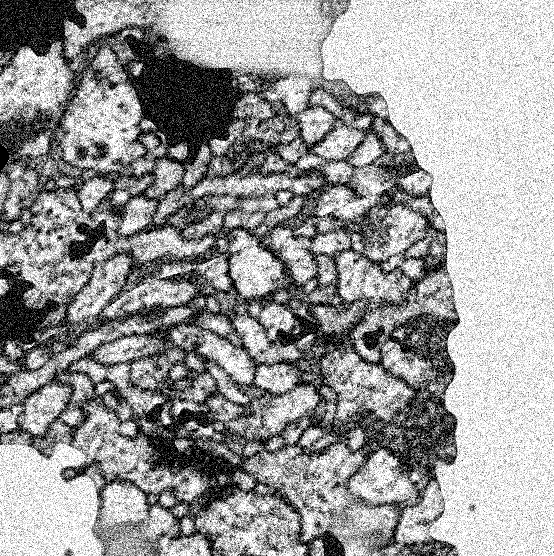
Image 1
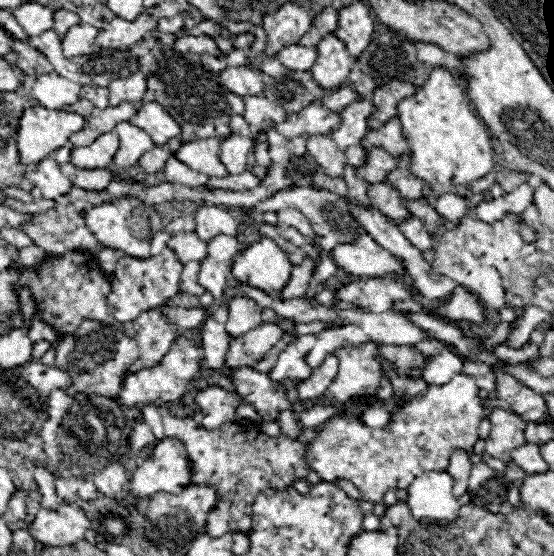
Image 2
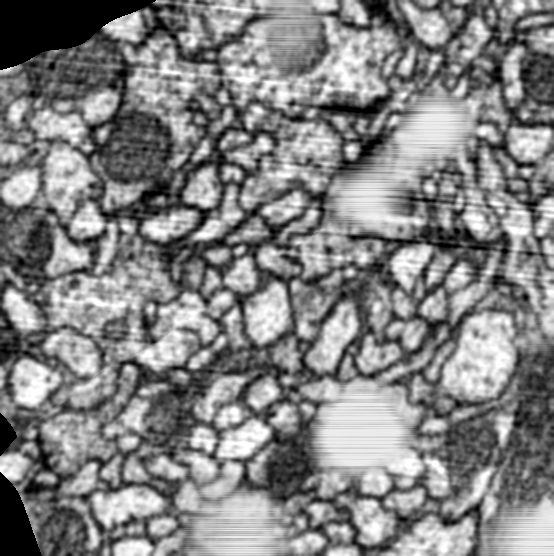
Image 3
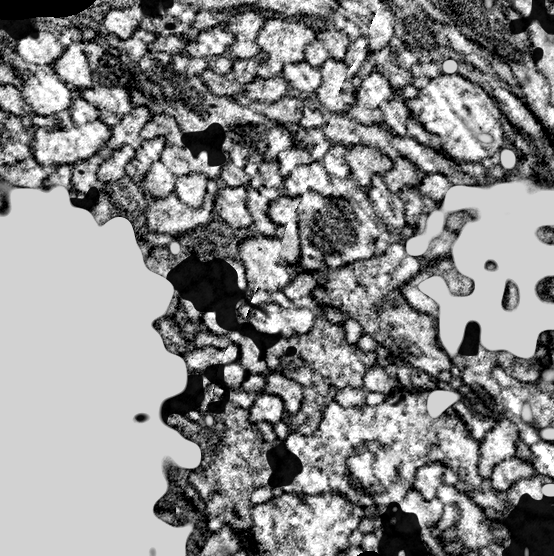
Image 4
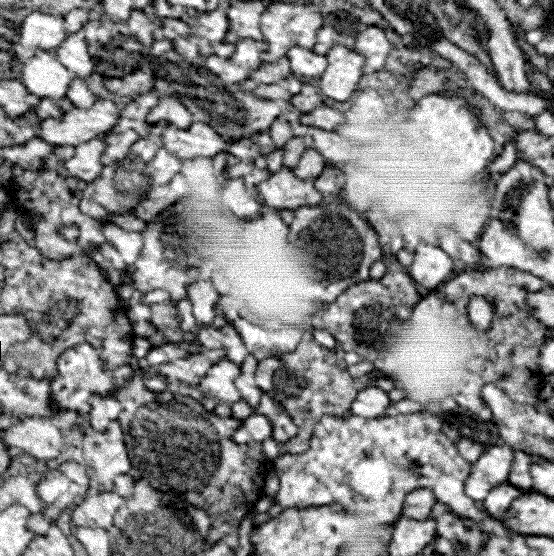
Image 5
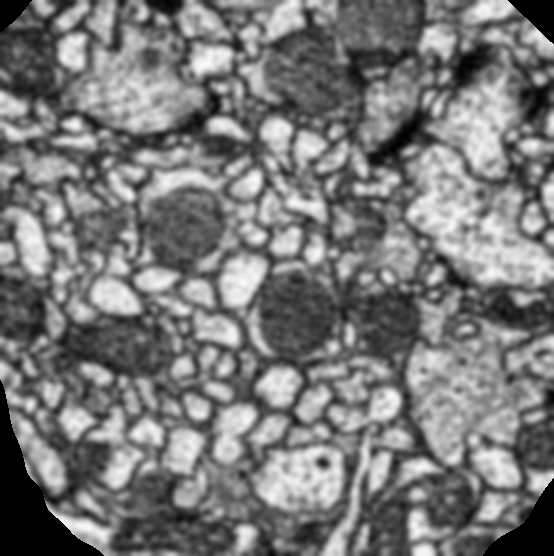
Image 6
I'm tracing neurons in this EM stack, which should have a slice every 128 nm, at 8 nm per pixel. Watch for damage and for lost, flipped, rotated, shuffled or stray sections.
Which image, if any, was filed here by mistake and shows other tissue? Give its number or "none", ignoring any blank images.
none

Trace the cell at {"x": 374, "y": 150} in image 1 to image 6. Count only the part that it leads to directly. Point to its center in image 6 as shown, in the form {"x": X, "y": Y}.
{"x": 151, "y": 280}

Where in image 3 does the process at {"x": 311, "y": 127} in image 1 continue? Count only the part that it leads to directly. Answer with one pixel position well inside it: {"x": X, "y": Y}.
{"x": 261, "y": 392}

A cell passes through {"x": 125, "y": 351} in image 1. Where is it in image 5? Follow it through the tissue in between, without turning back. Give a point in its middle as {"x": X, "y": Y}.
{"x": 260, "y": 342}

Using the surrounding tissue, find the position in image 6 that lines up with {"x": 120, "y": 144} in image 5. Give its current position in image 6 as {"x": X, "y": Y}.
{"x": 70, "y": 249}

